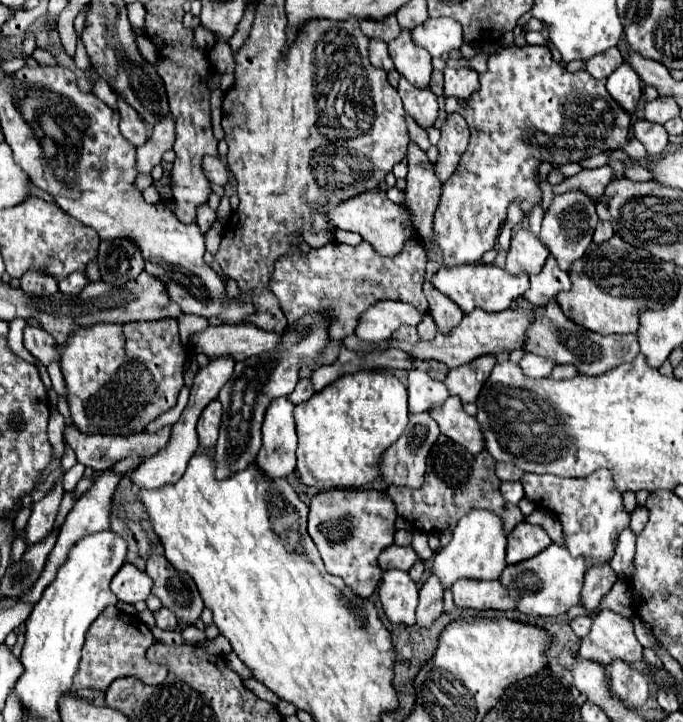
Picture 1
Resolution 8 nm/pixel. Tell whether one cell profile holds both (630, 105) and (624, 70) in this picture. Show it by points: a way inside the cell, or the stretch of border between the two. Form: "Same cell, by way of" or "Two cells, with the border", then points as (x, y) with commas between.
Same cell, by way of (617, 88)

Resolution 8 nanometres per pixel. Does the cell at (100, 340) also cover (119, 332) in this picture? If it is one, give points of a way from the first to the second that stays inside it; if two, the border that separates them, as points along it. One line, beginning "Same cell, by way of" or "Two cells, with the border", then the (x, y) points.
Same cell, by way of (109, 333)

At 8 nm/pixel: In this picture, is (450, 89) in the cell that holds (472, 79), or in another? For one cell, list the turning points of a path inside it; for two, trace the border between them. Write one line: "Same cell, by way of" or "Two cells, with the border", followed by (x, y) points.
Same cell, by way of (451, 84)

